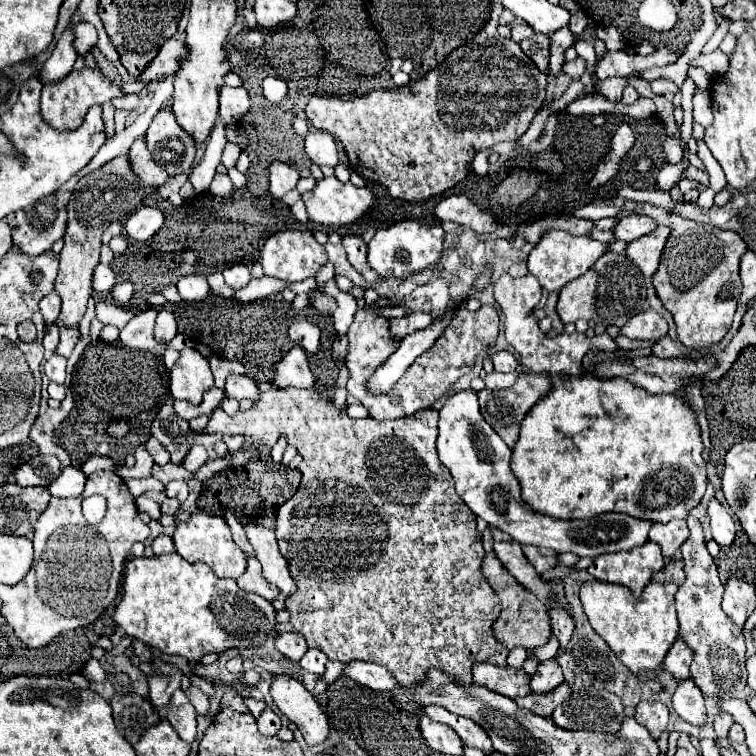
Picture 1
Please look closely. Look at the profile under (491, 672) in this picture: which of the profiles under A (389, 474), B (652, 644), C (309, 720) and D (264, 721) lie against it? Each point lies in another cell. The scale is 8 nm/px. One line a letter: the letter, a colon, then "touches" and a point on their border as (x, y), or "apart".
A: touches (484, 662)
B: apart
C: apart
D: apart

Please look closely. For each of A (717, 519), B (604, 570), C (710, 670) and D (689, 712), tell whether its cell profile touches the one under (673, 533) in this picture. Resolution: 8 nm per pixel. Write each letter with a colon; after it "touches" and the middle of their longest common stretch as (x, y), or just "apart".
A: apart
B: touches (658, 546)
C: touches (688, 535)
D: apart

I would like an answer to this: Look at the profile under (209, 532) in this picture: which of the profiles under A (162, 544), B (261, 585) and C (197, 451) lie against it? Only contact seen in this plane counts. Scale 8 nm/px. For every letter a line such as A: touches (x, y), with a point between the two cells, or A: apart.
A: touches (174, 543)
B: touches (245, 568)
C: apart

